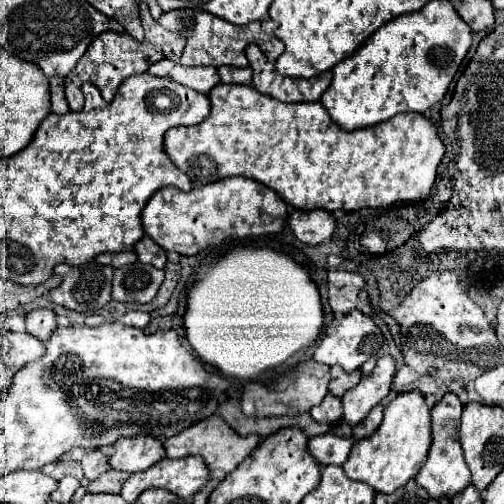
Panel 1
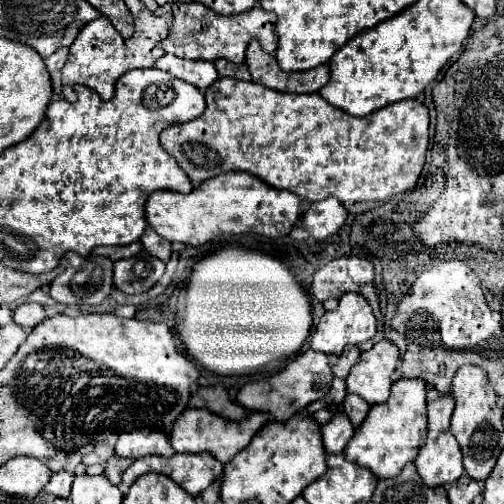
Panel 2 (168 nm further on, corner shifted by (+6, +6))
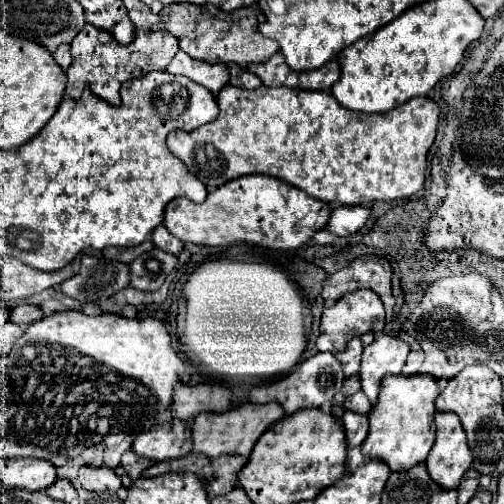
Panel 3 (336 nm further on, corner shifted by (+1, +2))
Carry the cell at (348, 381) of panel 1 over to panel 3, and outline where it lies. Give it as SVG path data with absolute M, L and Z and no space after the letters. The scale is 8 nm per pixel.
M353 337L353 341L349 341L347 349L335 355L335 357L341 361L341 365L343 365L343 373L345 373L345 377L351 377L351 375L355 375L355 373L359 371L361 353L363 353L361 339L359 339L359 337Z

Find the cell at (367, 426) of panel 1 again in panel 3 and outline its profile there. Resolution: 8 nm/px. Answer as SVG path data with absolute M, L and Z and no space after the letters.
M357 391L355 395L351 395L351 397L347 397L347 399L345 399L345 409L353 411L353 413L367 415L367 413L371 411L371 403L369 403L369 399L365 397L365 393Z

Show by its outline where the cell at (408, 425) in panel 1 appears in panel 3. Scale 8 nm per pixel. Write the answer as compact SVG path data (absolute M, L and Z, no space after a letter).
M387 375L381 381L379 401L369 411L369 435L361 445L361 453L385 461L391 471L423 463L435 443L433 415L437 395L439 383L431 375Z

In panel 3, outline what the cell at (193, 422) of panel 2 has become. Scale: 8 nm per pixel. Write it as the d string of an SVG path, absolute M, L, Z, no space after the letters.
M245 403L239 409L227 413L199 413L191 423L191 437L193 437L193 451L205 457L219 457L219 455L243 455L249 457L255 441L271 427L271 423L283 419L285 413L277 403L253 405Z

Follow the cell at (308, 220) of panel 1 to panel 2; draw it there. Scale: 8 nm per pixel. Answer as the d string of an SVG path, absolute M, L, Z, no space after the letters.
M328 197L324 201L318 201L306 207L300 221L302 221L302 227L312 233L312 237L326 239L344 225L346 217L348 217L348 211L344 209L344 205L336 201L336 197Z

